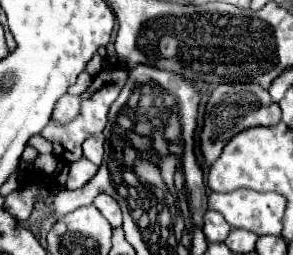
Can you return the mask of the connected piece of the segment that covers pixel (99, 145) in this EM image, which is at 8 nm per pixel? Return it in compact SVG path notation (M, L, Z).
M102 133L92 135L84 141L84 155L96 165L102 163L102 155L104 155L104 135Z

